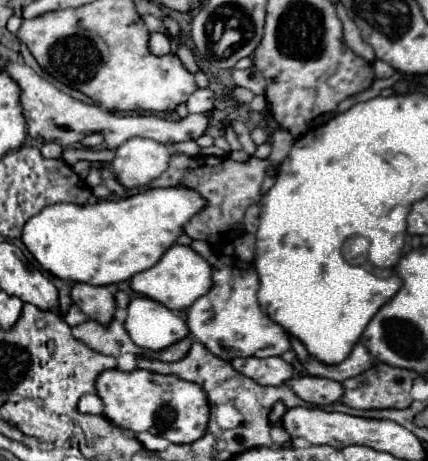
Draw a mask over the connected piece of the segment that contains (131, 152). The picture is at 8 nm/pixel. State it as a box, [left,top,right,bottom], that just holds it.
[111,138,171,188]

